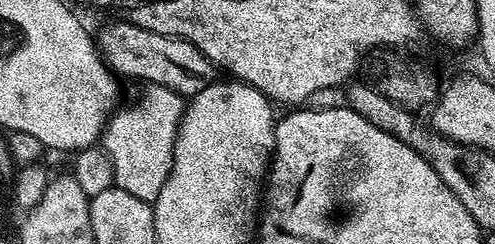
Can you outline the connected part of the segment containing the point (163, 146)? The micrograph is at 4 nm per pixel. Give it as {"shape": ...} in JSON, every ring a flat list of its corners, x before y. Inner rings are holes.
{"shape":[[148,85,145,90,133,105,121,104,109,117,102,134,102,148,114,169,115,188,154,203,172,170,176,132,186,101,161,85]]}

